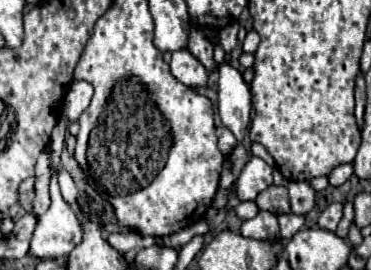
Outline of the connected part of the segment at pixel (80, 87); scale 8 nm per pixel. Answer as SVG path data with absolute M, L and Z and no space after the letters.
M73 81L65 97L65 111L63 111L65 119L67 121L79 119L79 115L87 109L91 97L93 97L93 85L89 85L87 81Z

